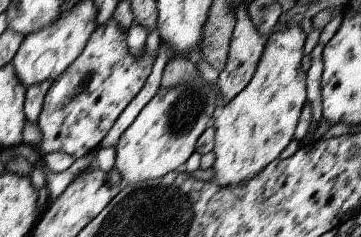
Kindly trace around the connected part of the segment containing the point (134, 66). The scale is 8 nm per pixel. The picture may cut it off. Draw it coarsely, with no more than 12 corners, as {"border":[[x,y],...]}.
{"border":[[112,17],[53,80],[38,151],[80,158],[142,90],[156,55]]}

